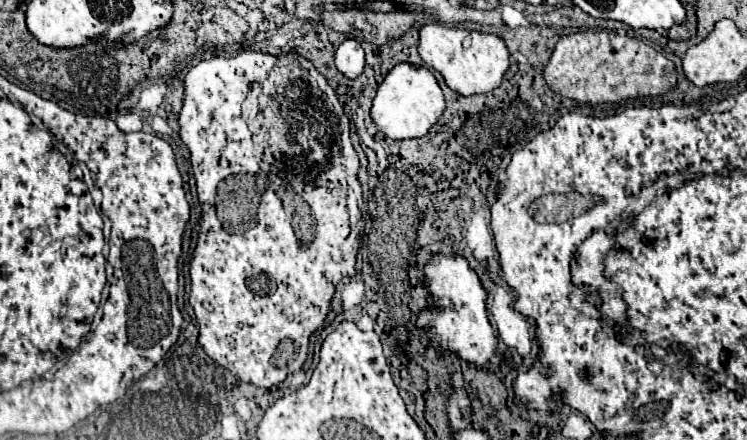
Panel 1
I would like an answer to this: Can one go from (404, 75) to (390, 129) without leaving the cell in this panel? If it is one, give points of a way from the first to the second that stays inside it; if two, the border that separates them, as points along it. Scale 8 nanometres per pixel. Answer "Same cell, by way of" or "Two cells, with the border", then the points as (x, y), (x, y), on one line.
Same cell, by way of (405, 91)

